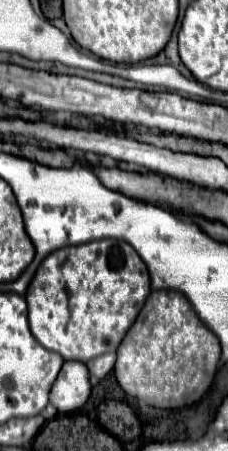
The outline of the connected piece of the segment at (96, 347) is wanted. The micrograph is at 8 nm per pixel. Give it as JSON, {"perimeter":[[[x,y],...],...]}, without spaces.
{"perimeter":[[[117,239],[52,252],[37,269],[35,293],[33,285],[35,277],[27,289],[31,333],[45,349],[83,363],[117,351],[151,291],[147,265],[129,243]]]}

